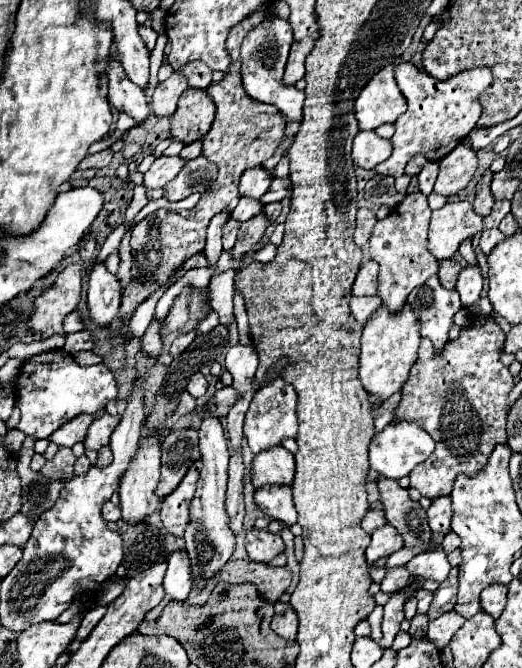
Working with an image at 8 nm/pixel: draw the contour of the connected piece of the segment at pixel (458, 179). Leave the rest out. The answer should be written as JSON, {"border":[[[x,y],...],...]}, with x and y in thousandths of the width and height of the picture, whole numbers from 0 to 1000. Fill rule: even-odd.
{"border":[[[879,216],[841,243],[841,263],[833,272],[833,290],[872,293],[883,287],[914,254],[910,225],[895,216]]]}

